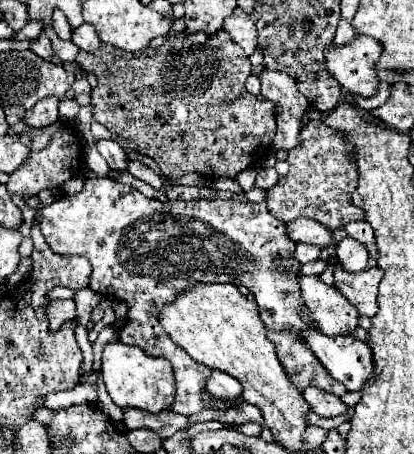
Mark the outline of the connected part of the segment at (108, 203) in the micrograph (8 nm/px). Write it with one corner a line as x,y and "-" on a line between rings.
104,177
86,179
78,195
58,199
42,209
40,231
50,249
60,255
86,257
92,263
90,289
130,305
126,325
120,329
120,341
172,363
176,399
170,409
174,413
194,415
204,409
202,389
210,371
170,339
158,321
158,313
166,303
174,301
174,295
188,291
196,283
240,283
248,287
256,297
264,325
276,331
298,331
346,391
360,391
366,377
374,373
372,351
364,341
352,341
344,335
328,337
300,317
300,263
292,255
296,243
288,239
284,223
270,215
264,203
266,199
262,203
238,199
162,203
146,199
130,185

